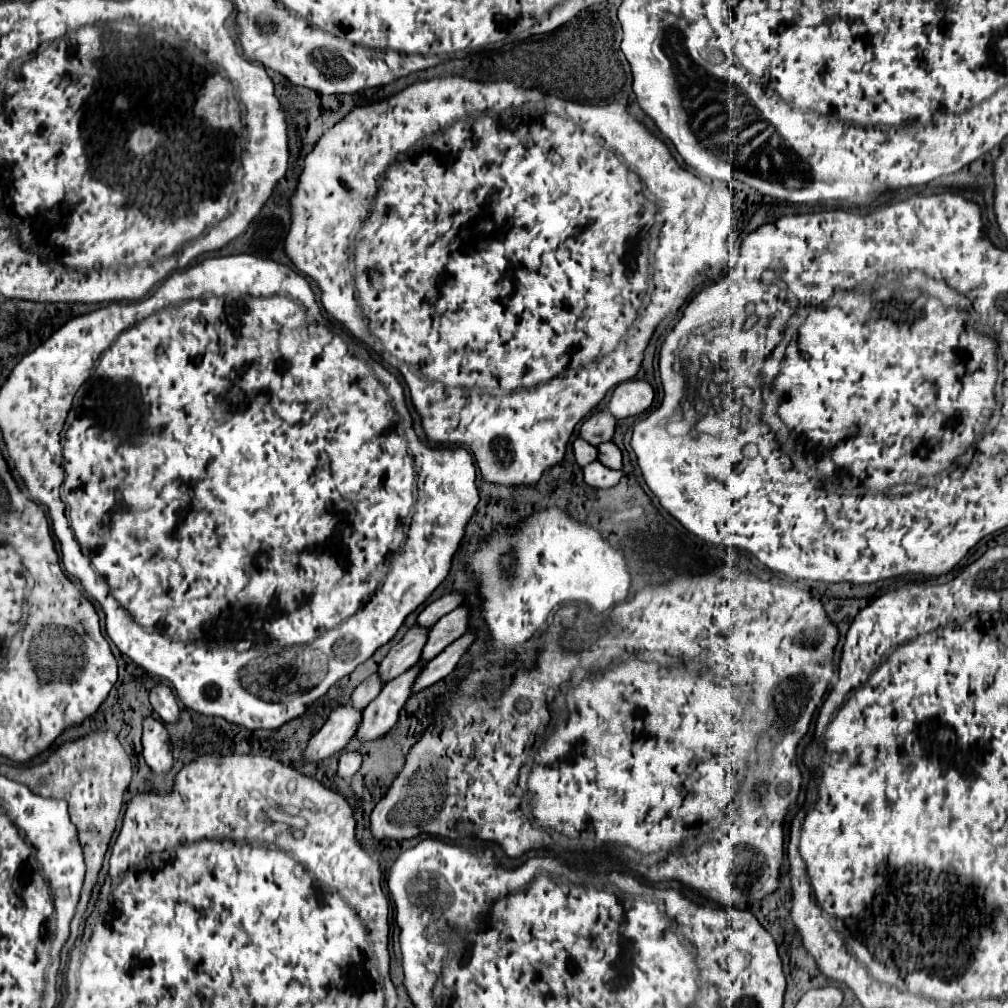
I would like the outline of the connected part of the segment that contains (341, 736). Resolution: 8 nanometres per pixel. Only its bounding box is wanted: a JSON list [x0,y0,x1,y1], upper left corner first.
[304,703,362,761]

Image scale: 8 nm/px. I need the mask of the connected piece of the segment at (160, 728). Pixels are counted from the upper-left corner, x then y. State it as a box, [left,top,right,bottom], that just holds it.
[142,717,172,775]

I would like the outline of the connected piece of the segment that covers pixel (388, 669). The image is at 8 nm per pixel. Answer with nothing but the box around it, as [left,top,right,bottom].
[378,625,430,683]

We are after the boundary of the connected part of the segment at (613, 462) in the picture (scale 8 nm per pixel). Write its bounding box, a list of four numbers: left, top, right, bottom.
[598,441,622,469]

